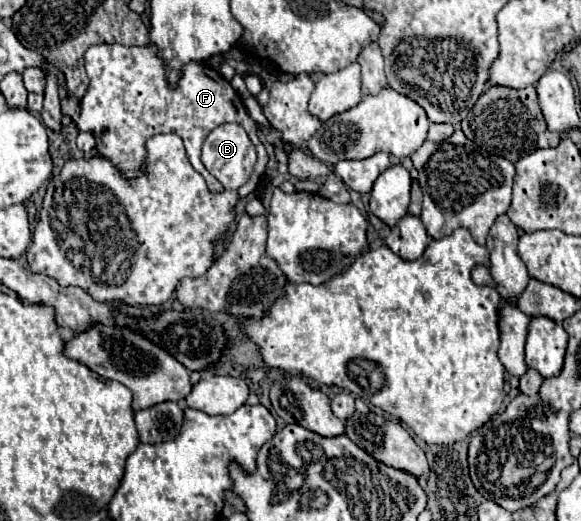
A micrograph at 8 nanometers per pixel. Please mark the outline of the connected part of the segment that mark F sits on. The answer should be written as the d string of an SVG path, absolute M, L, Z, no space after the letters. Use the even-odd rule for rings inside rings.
M97 44L85 52L85 70L89 88L81 98L75 126L81 132L91 132L95 138L101 138L101 156L109 158L123 172L123 176L131 178L141 172L147 138L163 132L175 132L183 138L189 162L197 172L203 174L209 190L223 192L223 184L213 174L209 174L201 162L201 144L215 126L237 122L245 128L257 148L255 170L249 182L239 188L239 198L245 198L255 190L261 174L265 172L267 152L257 138L255 122L247 114L243 100L215 68L209 68L201 62L187 62L179 70L177 86L171 86L167 82L167 62L163 56L159 56L155 46L129 48L121 44Z

